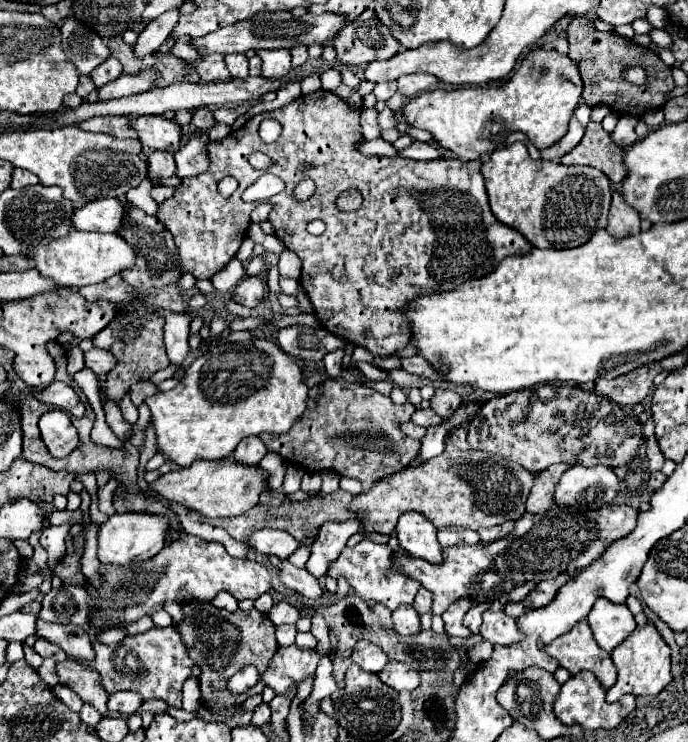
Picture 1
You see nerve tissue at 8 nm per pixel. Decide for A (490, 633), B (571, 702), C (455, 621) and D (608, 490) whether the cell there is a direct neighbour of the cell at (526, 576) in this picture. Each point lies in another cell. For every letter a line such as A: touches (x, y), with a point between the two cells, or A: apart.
A: touches (497, 609)
B: apart
C: touches (458, 602)
D: touches (584, 510)

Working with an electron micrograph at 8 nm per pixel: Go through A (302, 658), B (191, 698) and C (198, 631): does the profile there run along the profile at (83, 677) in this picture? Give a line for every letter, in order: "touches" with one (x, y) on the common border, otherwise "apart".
A: apart
B: apart
C: apart

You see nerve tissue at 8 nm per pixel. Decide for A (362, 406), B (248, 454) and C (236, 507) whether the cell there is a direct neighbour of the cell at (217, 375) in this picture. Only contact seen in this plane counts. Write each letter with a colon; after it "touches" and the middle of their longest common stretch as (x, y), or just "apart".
A: touches (286, 432)
B: touches (240, 441)
C: touches (202, 459)

